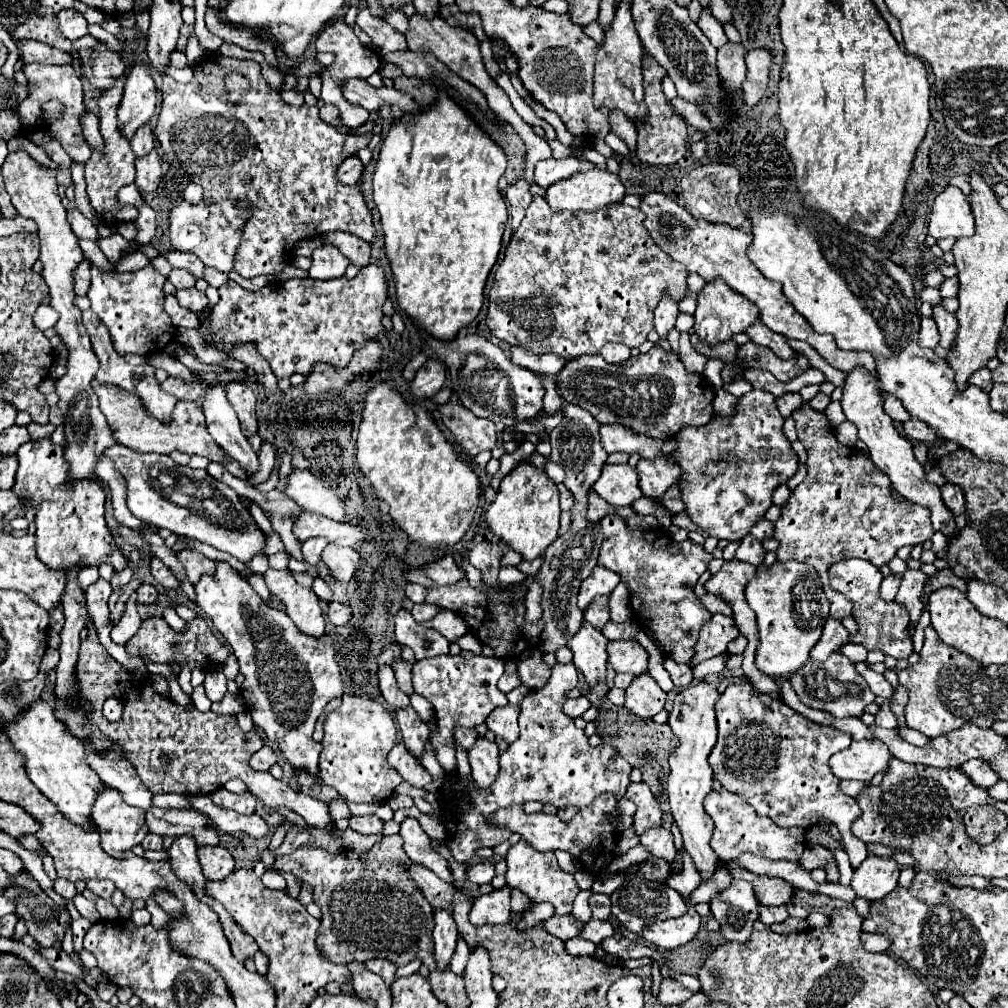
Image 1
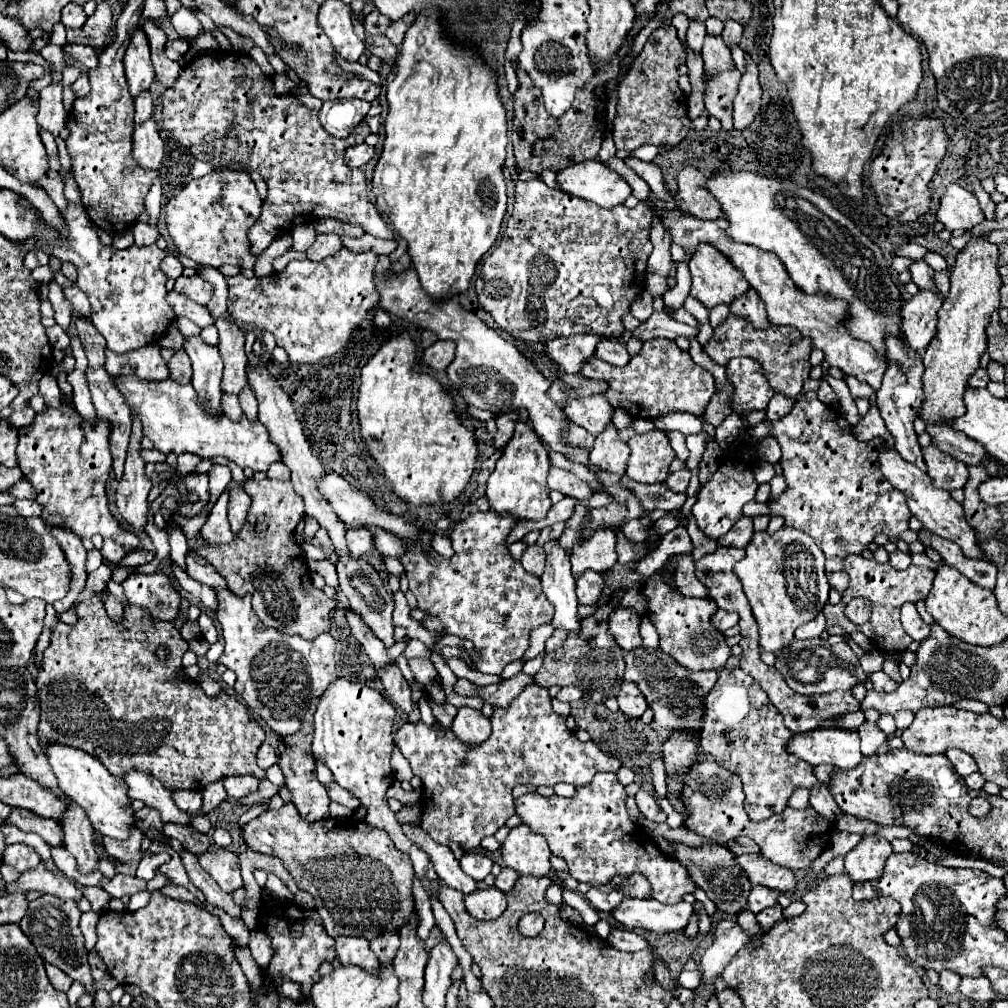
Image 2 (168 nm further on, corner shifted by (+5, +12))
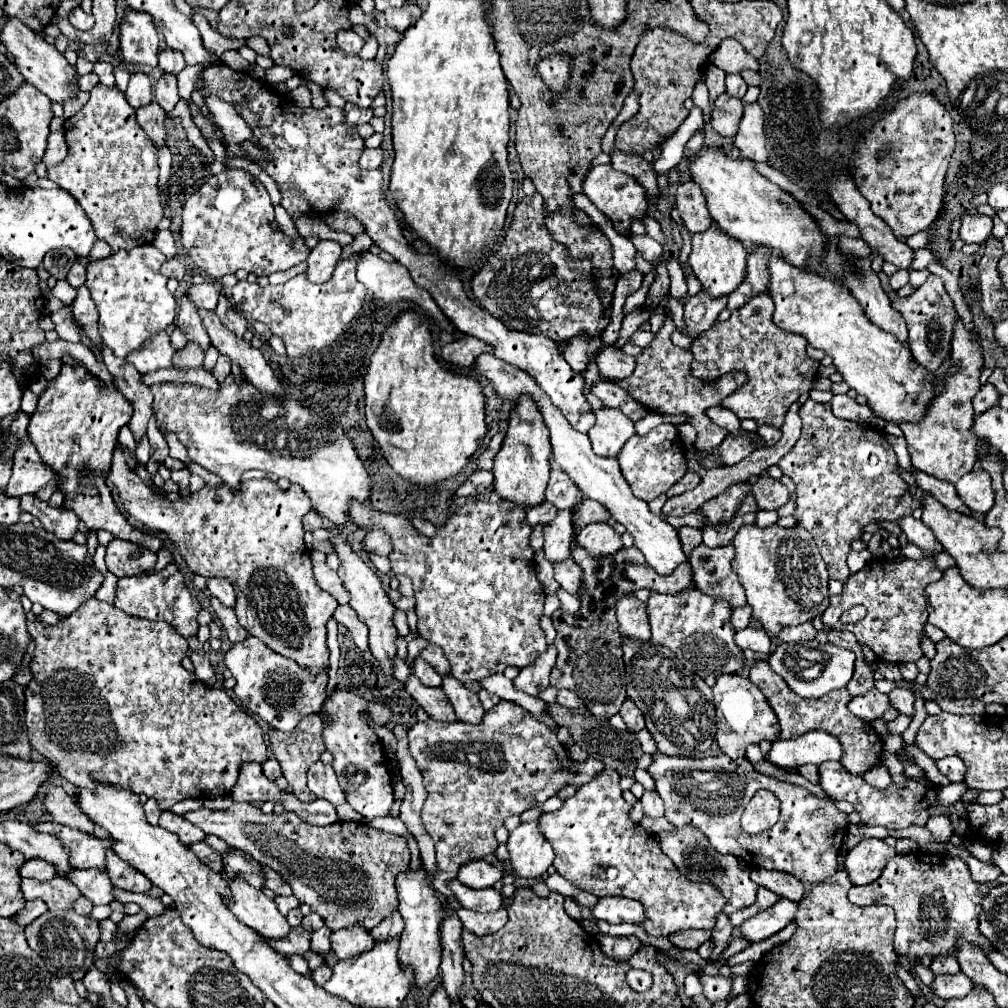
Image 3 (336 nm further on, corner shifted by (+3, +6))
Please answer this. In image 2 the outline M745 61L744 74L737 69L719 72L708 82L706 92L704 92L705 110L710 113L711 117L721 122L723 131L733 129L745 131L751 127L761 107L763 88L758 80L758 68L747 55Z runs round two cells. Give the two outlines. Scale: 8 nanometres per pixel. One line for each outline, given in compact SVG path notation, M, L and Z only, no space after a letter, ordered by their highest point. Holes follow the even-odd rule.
M747 55L745 61L746 71L741 77L733 102L733 129L739 131L751 127L760 110L763 96L758 68Z
M737 69L719 72L704 92L705 110L721 122L723 131L733 130L733 102L742 75Z

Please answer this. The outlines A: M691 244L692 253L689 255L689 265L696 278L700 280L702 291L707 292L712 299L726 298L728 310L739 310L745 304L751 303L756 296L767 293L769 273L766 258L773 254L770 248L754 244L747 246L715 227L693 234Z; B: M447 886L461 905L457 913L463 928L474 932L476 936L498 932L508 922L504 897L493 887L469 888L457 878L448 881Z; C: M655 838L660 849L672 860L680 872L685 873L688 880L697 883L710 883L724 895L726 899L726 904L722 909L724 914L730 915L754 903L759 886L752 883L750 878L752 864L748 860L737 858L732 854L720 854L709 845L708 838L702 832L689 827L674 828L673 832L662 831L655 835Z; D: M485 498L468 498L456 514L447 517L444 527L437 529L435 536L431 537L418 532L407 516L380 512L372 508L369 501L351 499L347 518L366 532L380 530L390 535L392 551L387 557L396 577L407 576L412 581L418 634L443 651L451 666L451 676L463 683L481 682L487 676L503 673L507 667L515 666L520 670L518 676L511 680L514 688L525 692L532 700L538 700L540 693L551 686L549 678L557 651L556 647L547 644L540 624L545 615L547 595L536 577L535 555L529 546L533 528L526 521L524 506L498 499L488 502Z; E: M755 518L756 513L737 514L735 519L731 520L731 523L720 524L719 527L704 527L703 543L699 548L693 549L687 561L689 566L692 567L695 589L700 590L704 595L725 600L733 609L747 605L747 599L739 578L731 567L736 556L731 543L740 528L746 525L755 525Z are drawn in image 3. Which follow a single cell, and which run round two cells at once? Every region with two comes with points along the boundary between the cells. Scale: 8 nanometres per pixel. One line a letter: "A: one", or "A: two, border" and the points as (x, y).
A: two, border (748, 246), (746, 273), (743, 282), (726, 298)
B: two, border (504, 904), (492, 911), (476, 911), (467, 907), (461, 907)
C: one
D: two, border (548, 645), (541, 655), (520, 669)
E: two, border (703, 544), (715, 548), (730, 545)

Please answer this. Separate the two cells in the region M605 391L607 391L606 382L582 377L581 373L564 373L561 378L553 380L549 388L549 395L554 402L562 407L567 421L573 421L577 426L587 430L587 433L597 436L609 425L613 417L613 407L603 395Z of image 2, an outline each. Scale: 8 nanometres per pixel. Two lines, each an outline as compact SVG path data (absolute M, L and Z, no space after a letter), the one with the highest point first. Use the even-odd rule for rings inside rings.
M565 374L553 380L549 395L554 402L563 407L567 398L585 397L587 395L603 394L607 391L607 383L578 374Z
M603 394L567 398L563 401L562 410L567 421L573 421L592 436L600 434L613 417L613 407Z

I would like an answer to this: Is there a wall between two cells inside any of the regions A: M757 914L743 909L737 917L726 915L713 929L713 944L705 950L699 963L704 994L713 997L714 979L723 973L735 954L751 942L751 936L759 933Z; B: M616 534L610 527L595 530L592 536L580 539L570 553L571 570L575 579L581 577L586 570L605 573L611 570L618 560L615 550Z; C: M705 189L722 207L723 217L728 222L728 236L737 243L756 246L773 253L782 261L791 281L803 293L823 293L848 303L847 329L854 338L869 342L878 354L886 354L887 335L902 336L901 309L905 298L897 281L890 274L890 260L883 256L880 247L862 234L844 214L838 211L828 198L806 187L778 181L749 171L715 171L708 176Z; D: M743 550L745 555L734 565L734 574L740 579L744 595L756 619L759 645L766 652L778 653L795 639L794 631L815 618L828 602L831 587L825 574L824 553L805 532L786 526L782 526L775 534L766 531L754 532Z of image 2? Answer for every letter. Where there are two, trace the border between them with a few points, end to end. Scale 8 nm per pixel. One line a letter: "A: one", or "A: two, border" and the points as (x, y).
A: two, border (737, 917), (737, 923), (750, 936)
B: one
C: one
D: one

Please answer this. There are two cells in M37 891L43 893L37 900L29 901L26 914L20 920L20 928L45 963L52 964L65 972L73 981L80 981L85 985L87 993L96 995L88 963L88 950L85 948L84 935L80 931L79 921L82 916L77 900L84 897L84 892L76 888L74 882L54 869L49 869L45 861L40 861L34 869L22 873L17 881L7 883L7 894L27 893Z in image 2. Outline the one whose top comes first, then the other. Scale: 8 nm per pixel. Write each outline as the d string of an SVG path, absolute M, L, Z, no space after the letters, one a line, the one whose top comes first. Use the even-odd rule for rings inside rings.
M40 861L34 869L22 873L17 881L7 883L7 894L27 893L37 891L43 895L50 894L62 900L80 900L84 892L76 888L74 882L54 869L49 869L45 861Z
M46 894L37 900L29 901L26 914L20 920L20 928L32 944L35 950L40 953L40 957L45 963L52 964L65 972L73 981L80 981L85 985L87 993L96 995L90 974L90 964L88 963L88 950L85 948L84 935L80 931L79 921L82 916L77 901L62 900L54 895Z

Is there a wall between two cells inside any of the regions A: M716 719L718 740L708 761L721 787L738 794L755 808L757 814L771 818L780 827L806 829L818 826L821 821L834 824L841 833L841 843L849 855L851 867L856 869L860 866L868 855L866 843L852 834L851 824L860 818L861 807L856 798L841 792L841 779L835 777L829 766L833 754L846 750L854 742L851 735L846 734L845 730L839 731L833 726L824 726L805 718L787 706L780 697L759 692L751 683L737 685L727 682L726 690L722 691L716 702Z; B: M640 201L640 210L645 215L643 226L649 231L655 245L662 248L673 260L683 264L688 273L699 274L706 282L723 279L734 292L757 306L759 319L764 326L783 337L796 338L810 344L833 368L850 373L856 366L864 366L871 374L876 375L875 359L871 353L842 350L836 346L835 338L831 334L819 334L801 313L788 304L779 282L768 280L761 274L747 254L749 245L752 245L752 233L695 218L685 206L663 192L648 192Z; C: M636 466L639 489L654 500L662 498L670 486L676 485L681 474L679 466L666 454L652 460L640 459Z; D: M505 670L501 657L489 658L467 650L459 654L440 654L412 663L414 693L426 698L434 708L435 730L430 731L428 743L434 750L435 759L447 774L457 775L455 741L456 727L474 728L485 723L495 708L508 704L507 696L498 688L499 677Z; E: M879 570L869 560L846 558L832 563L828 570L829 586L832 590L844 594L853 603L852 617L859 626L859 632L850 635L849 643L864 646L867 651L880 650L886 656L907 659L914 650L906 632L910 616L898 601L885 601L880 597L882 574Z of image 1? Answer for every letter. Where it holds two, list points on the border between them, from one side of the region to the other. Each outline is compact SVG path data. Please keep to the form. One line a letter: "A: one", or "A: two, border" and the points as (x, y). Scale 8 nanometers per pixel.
A: one
B: one
C: one
D: one
E: one

